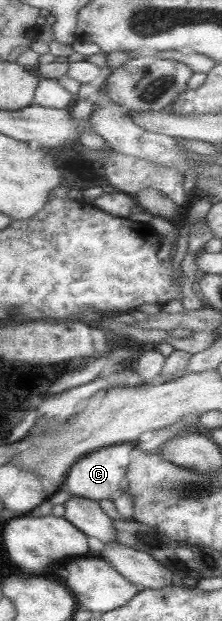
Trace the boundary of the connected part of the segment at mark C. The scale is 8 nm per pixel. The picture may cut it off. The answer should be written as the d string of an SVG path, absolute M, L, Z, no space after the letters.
M136 442L116 444L100 448L75 464L72 464L64 476L64 488L71 496L84 498L98 502L98 500L108 500L115 490L121 488L126 476L127 466L132 460Z

